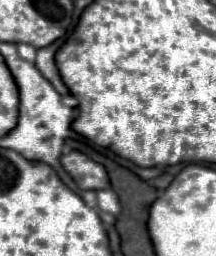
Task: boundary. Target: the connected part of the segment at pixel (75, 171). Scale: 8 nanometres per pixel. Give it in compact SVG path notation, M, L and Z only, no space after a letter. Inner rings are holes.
M70 151L68 155L60 157L62 167L68 171L68 175L76 181L76 185L80 189L110 189L110 181L106 175L106 169L92 161L90 157L86 157L80 151Z

